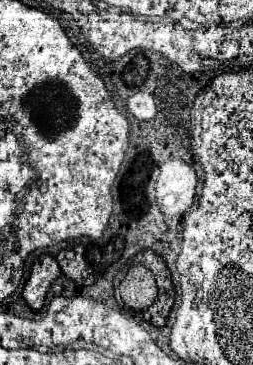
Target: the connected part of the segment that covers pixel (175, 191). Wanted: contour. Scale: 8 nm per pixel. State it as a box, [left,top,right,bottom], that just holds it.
[155,158,197,216]

